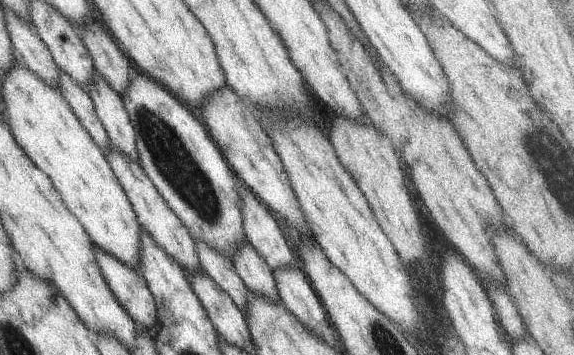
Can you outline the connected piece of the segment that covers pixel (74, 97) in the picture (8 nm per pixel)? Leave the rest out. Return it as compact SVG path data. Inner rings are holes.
M58 69L58 71L59 82L57 83L57 88L79 117L84 129L86 129L88 133L91 133L98 147L101 147L101 150L106 155L112 145L109 143L109 137L107 136L103 123L95 112L90 94L65 71L60 69Z

